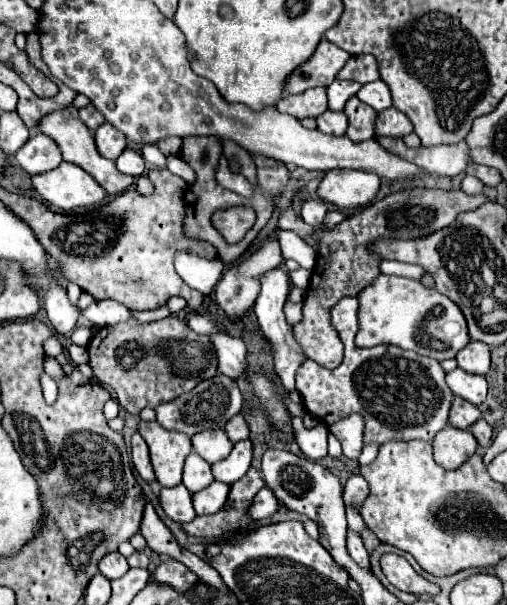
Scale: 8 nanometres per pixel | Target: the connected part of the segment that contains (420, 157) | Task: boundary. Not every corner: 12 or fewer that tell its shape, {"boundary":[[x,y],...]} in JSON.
{"boundary":[[382,138],[388,152],[414,162],[430,176],[458,176],[470,148],[438,144],[408,148],[402,138]]}

